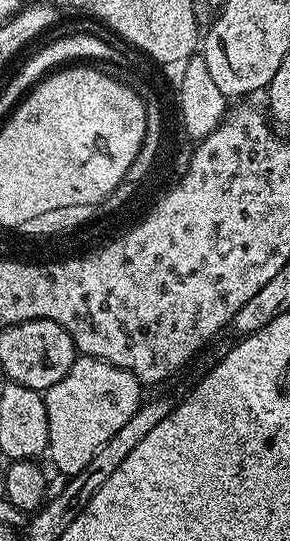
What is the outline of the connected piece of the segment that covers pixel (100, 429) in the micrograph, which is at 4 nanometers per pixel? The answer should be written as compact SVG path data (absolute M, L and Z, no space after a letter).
M75 356L68 375L44 393L48 411L48 458L63 473L59 473L63 478L74 477L88 467L92 455L96 455L143 404L142 392L142 382L128 371L95 357Z

